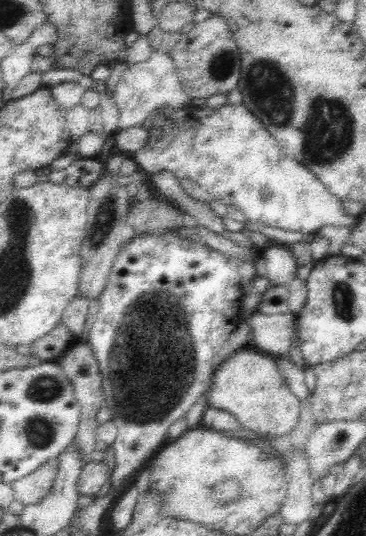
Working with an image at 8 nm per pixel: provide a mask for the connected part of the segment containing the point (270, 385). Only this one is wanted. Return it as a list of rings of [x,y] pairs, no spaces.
[[[251,345],[233,353],[214,371],[210,391],[204,400],[209,406],[232,413],[242,427],[261,435],[285,435],[296,425],[303,405],[290,391],[279,372],[276,356],[261,353]]]

